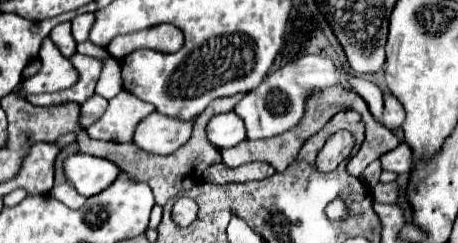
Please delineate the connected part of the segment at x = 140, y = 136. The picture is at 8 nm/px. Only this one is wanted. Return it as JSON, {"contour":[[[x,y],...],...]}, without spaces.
{"contour":[[[162,113],[148,115],[134,133],[134,143],[144,151],[168,155],[180,149],[192,135],[194,119],[180,121],[176,117],[168,117]]]}

